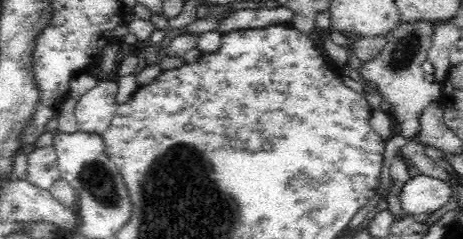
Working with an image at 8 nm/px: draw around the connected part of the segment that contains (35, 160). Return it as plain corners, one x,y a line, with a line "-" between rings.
53,145
33,149
27,154
27,159
27,177
35,187
48,190
57,179
61,178
57,153

